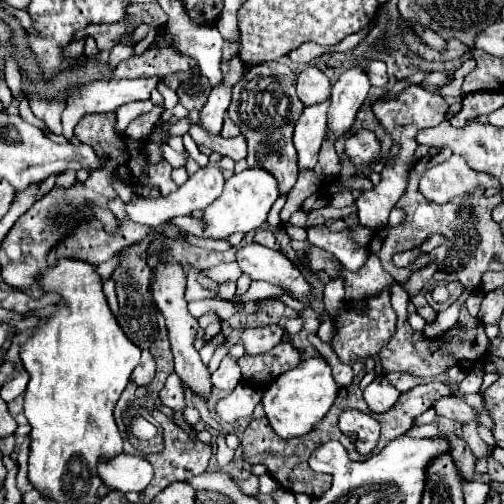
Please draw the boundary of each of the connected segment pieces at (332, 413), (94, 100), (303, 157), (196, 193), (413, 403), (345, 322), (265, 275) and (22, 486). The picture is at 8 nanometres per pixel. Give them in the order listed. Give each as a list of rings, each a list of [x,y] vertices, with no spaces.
[[[350,384],[346,388],[340,388],[340,394],[336,396],[336,402],[332,404],[332,410],[328,410],[328,416],[324,416],[324,422],[320,422],[320,426],[316,426],[312,430],[312,434],[306,434],[304,438],[290,438],[290,440],[282,440],[278,438],[270,424],[266,422],[266,418],[260,420],[252,420],[248,424],[248,428],[244,430],[242,436],[242,448],[244,448],[244,460],[248,464],[264,464],[268,468],[268,474],[286,490],[294,492],[294,494],[308,494],[312,498],[320,498],[320,494],[324,494],[332,482],[332,478],[328,474],[316,474],[312,472],[312,468],[308,466],[308,458],[314,452],[314,448],[318,448],[320,444],[328,442],[328,440],[342,440],[340,428],[338,428],[338,416],[348,410],[348,408],[356,408],[362,412],[370,412],[364,398],[362,398],[362,390],[358,384]]]
[[[152,76],[152,78],[138,78],[138,80],[110,80],[110,82],[92,82],[86,84],[82,88],[72,88],[70,90],[70,98],[62,113],[62,135],[70,140],[74,136],[74,126],[80,122],[80,118],[84,114],[92,114],[92,112],[114,112],[118,106],[128,104],[128,102],[136,102],[136,100],[148,100],[152,90],[158,86],[160,76]]]
[[[328,100],[316,106],[308,106],[294,126],[294,146],[298,152],[300,170],[310,170],[318,162],[318,152],[326,134],[326,110]]]
[[[204,166],[196,174],[192,174],[184,186],[180,186],[176,192],[172,192],[168,196],[160,196],[160,198],[134,196],[132,202],[126,204],[126,216],[132,222],[146,224],[146,226],[152,226],[154,228],[154,226],[160,226],[160,224],[168,222],[174,216],[186,216],[186,214],[192,214],[196,210],[204,210],[208,204],[212,204],[220,196],[222,188],[224,188],[222,170],[218,166]]]
[[[432,380],[426,386],[414,386],[412,390],[400,394],[400,398],[396,400],[396,404],[390,410],[376,416],[382,426],[378,448],[382,450],[382,446],[386,446],[388,440],[402,436],[410,428],[414,428],[414,418],[418,418],[426,412],[430,408],[432,400],[442,398],[442,396],[450,396],[450,394],[452,394],[450,386],[446,386],[438,380]]]
[[[382,292],[366,304],[366,310],[356,310],[350,306],[348,312],[342,312],[338,316],[332,350],[346,364],[354,364],[354,360],[366,360],[370,356],[374,358],[382,350],[382,346],[386,346],[388,340],[394,336],[394,330],[396,330],[396,314],[390,308],[388,292]]]
[[[248,244],[236,252],[236,262],[242,274],[248,274],[252,282],[264,280],[270,284],[278,284],[290,290],[292,296],[310,302],[310,284],[296,268],[296,264],[290,262],[282,252],[270,250],[260,244]]]
[[[26,436],[20,450],[18,450],[18,490],[28,492],[32,486],[28,482],[28,452],[30,452],[30,438]]]

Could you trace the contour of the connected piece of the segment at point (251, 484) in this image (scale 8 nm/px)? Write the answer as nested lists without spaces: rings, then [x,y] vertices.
[[[252,475],[246,480],[240,480],[236,477],[231,478],[236,482],[236,484],[245,494],[254,497],[258,493],[259,479],[257,476]]]

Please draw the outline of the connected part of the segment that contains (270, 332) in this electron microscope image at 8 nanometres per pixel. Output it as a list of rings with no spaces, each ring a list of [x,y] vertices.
[[[270,324],[264,328],[246,328],[242,334],[242,344],[246,354],[262,354],[272,350],[284,338],[284,328],[278,324]]]

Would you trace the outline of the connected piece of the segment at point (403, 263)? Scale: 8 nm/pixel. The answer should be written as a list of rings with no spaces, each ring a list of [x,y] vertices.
[[[410,250],[410,252],[396,254],[396,256],[394,256],[394,264],[396,264],[398,268],[406,268],[406,266],[410,266],[410,264],[414,262],[416,256],[420,256],[420,252],[422,252],[422,250]]]

